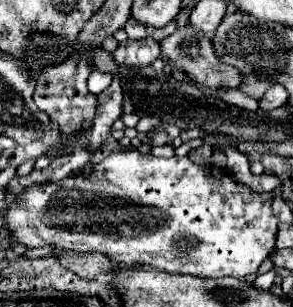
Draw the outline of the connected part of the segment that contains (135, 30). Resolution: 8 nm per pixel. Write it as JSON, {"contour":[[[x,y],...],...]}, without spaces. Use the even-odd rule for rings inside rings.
{"contour":[[[132,19],[126,23],[124,31],[126,31],[128,39],[132,39],[132,41],[142,41],[142,39],[148,39],[148,29],[146,29],[146,27],[142,27],[140,23],[134,23]]]}

